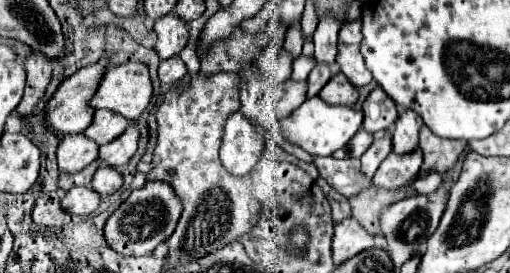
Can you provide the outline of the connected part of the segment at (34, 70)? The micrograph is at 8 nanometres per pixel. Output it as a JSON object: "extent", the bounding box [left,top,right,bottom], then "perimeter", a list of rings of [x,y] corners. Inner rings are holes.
{"extent":[16,54,52,118],"perimeter":[[[30,54],[24,60],[24,70],[26,70],[26,90],[20,106],[16,108],[18,118],[28,118],[34,114],[36,104],[40,102],[40,98],[44,98],[44,92],[50,84],[52,66],[44,54]]]}

